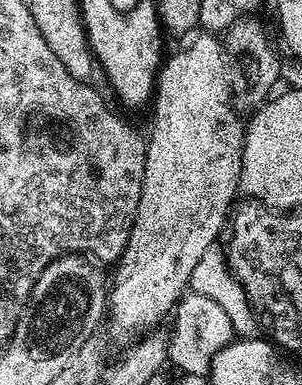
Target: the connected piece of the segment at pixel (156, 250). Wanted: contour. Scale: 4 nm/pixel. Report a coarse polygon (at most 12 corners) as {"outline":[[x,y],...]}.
{"outline":[[196,33],[153,95],[112,328],[155,330],[239,194],[245,122]]}

